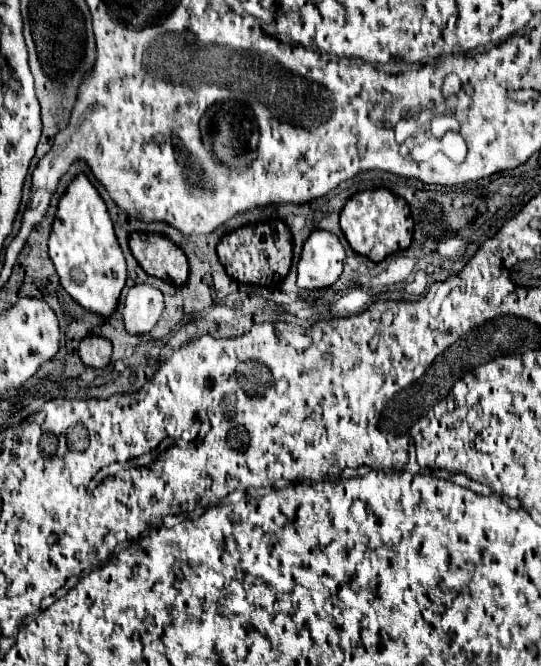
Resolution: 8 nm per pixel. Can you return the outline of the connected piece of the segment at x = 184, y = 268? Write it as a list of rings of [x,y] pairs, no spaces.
[[[158,232],[130,234],[130,250],[142,270],[160,280],[182,284],[188,278],[188,262],[184,252]]]

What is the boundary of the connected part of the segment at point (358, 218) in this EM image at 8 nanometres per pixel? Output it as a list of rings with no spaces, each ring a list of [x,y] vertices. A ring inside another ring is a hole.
[[[376,188],[376,190],[356,192],[344,204],[340,212],[340,226],[354,252],[370,258],[372,262],[380,262],[386,256],[410,246],[414,224],[410,216],[410,206],[406,204],[404,198],[392,194],[386,188]]]

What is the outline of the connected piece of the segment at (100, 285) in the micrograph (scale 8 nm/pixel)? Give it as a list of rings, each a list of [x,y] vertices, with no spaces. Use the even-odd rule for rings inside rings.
[[[80,172],[58,202],[48,238],[48,256],[60,276],[62,288],[88,312],[110,316],[126,284],[126,262],[114,234],[106,204],[94,184]]]

